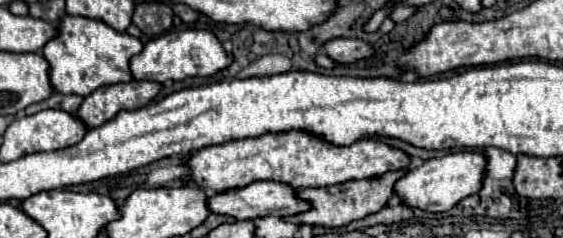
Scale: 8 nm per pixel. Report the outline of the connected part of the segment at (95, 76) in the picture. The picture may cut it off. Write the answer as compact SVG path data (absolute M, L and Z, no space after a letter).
M63 16L57 22L57 34L43 46L43 56L49 62L49 82L55 92L89 96L101 86L129 82L129 58L139 54L143 44L127 32L115 32L101 20Z

